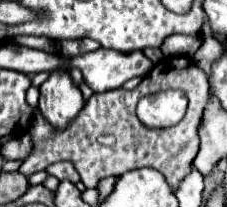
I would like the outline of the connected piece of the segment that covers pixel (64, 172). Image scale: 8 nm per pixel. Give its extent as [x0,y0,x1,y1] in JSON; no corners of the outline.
[45,161,79,185]

